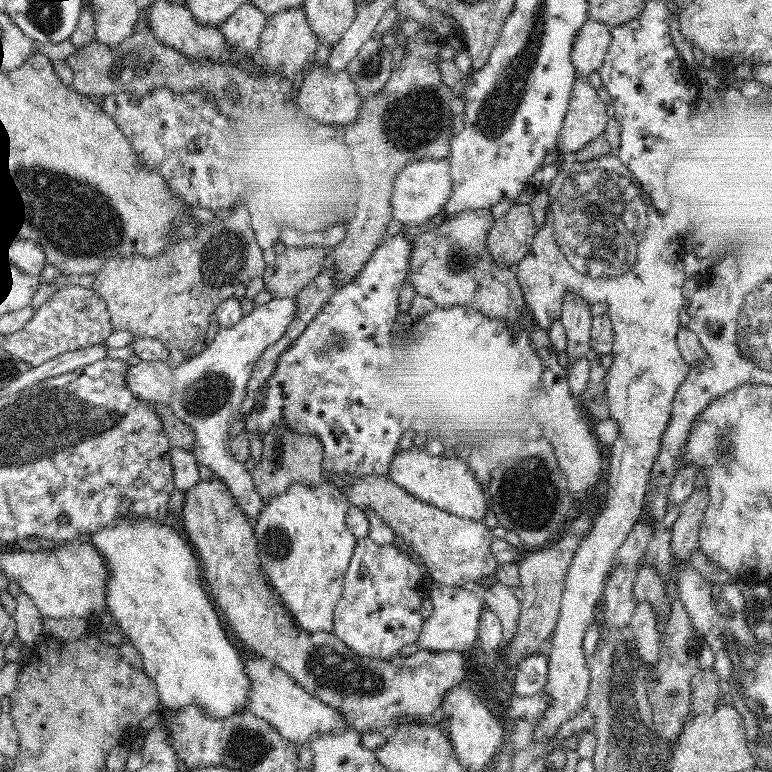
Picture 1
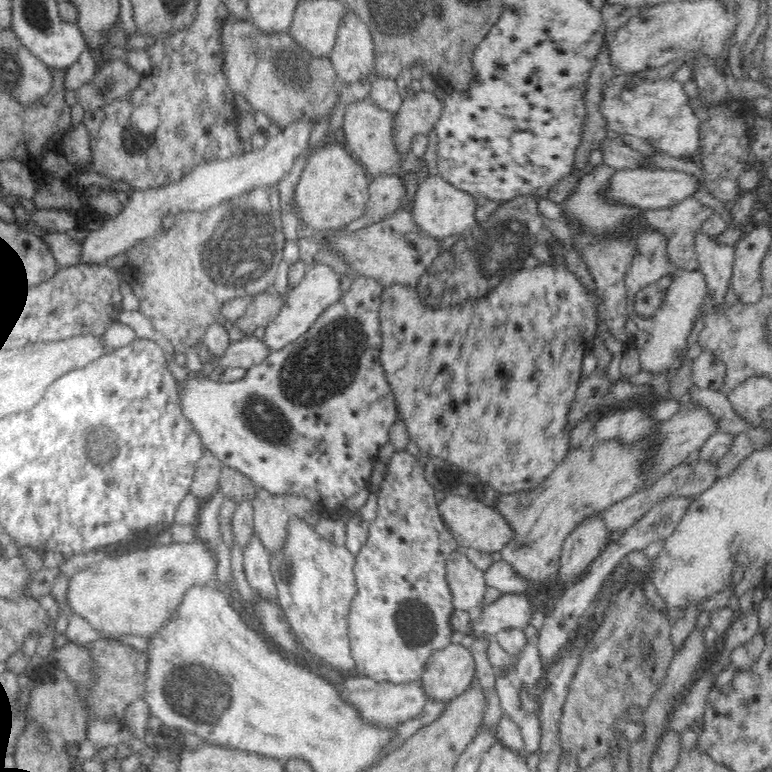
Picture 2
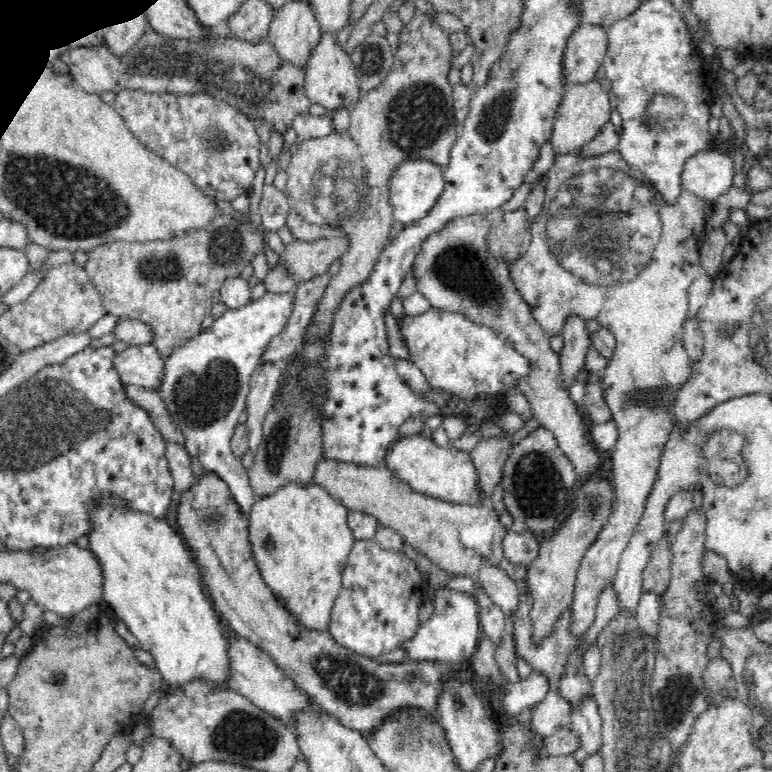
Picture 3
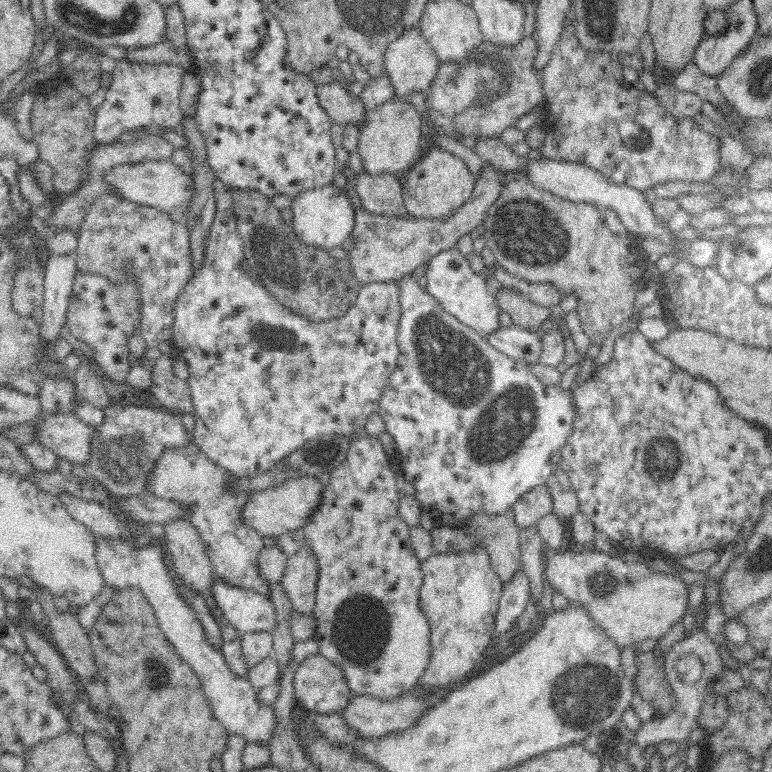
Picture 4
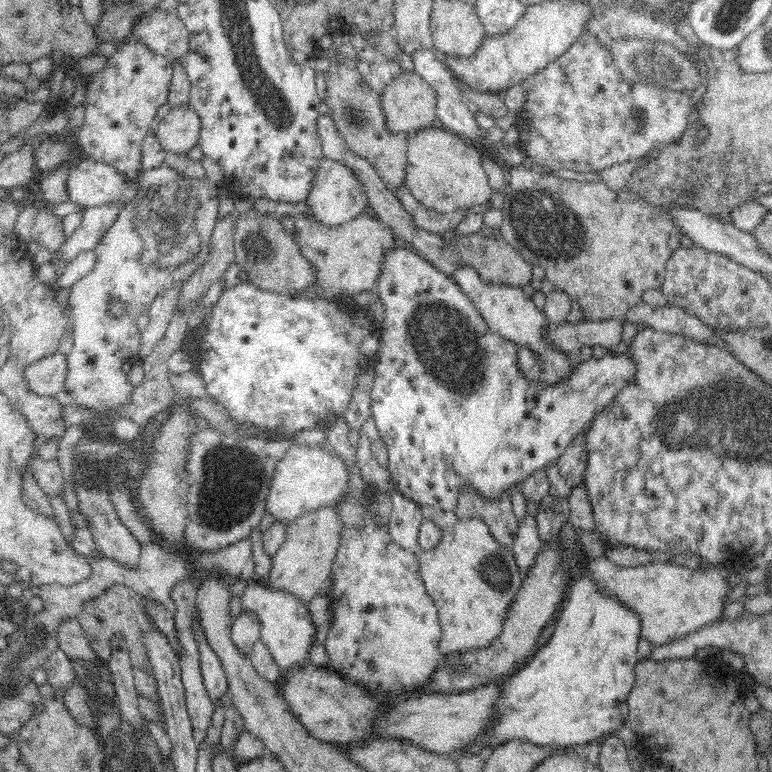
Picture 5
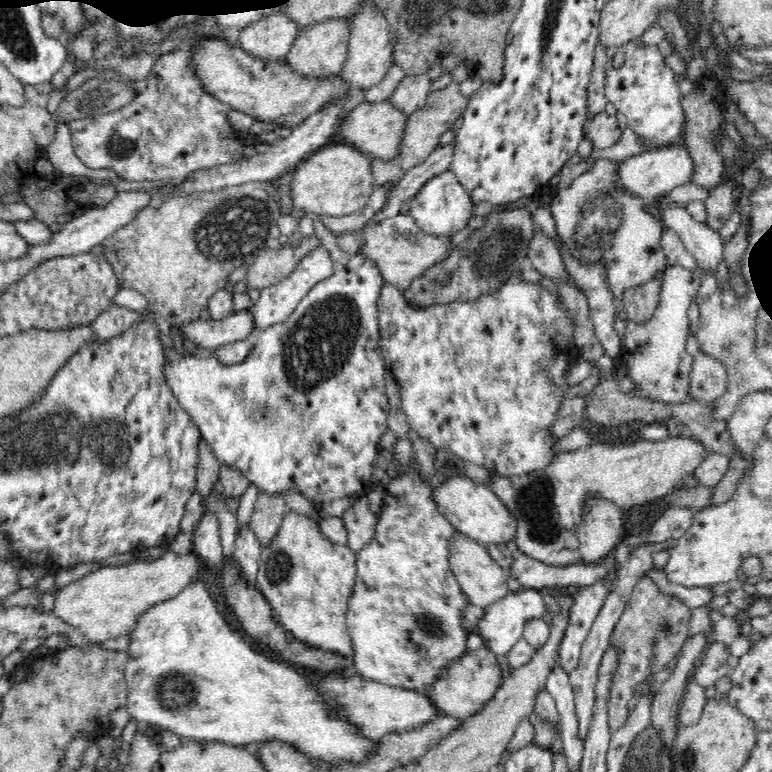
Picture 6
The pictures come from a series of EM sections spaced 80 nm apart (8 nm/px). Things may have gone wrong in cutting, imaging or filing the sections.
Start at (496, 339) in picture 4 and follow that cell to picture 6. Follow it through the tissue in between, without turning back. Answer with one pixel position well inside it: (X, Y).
(238, 326)

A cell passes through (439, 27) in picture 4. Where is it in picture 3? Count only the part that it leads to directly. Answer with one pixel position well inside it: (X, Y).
(293, 31)

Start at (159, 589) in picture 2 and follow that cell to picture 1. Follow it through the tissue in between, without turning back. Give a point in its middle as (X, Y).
(71, 582)

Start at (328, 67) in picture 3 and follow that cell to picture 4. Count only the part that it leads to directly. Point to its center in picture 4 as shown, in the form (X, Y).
(390, 142)

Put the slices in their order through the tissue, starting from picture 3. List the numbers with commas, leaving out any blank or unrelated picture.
3, 1, 5, 6, 2, 4

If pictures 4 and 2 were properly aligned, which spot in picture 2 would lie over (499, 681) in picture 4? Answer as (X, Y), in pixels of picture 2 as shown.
(289, 678)

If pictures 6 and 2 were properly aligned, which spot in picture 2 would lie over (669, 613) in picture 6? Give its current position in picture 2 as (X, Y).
(652, 632)

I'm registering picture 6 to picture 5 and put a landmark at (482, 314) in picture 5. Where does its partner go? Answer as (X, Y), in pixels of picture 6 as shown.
(296, 305)

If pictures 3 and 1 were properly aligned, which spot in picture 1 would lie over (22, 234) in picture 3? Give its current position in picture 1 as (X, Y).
(31, 256)

